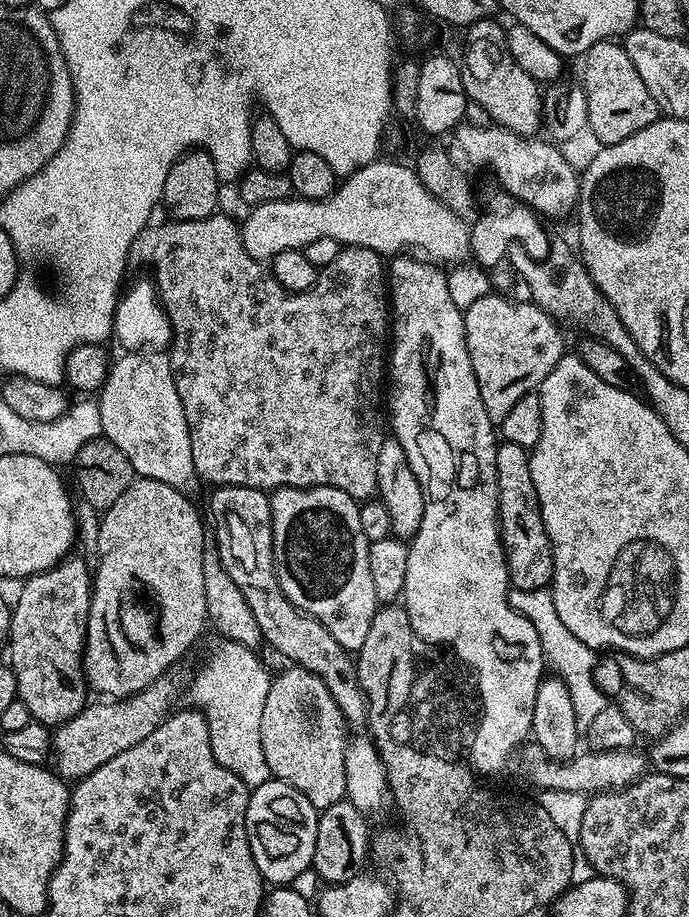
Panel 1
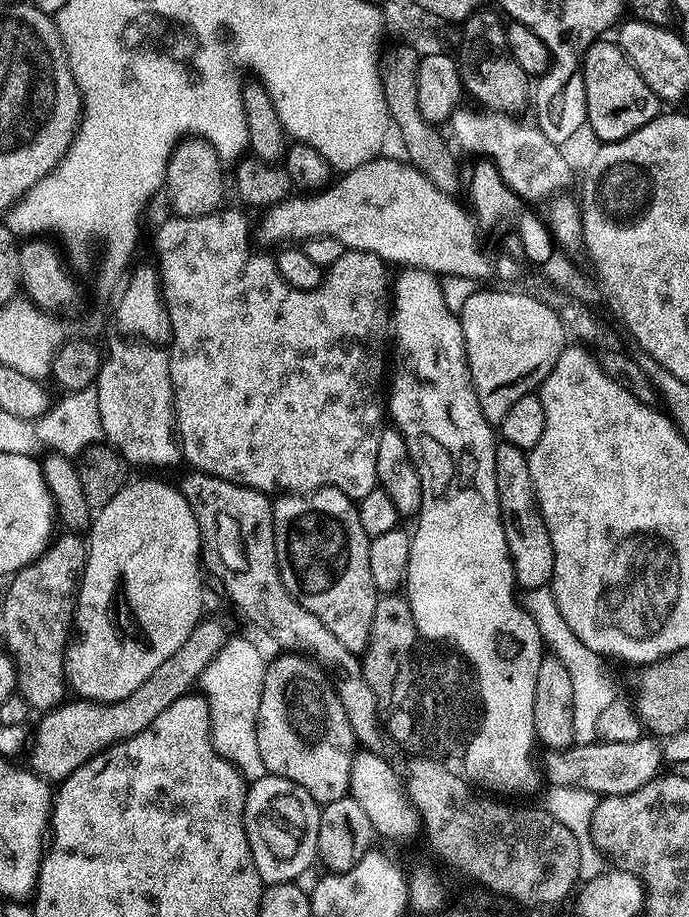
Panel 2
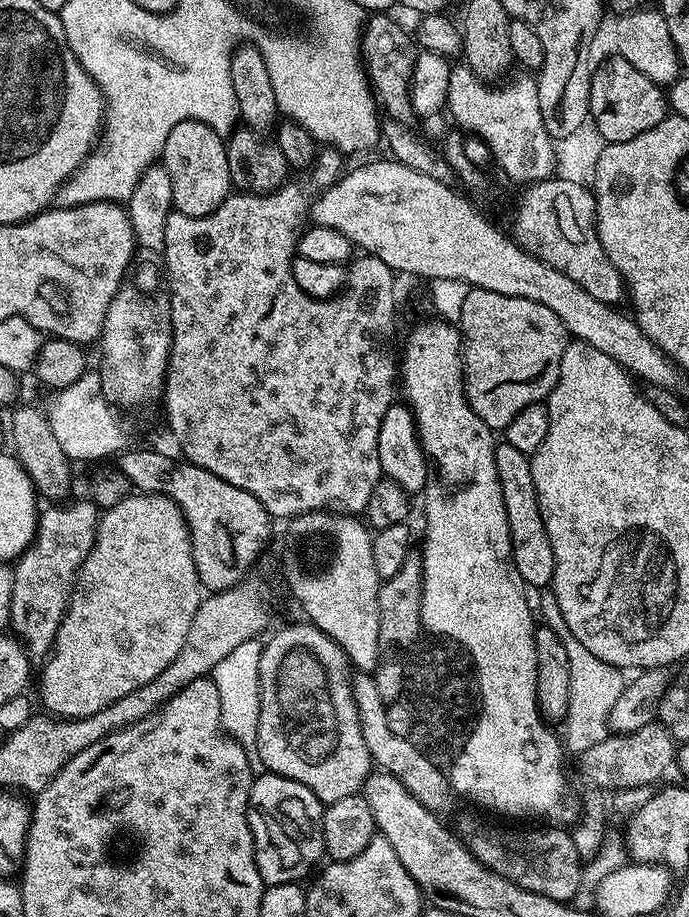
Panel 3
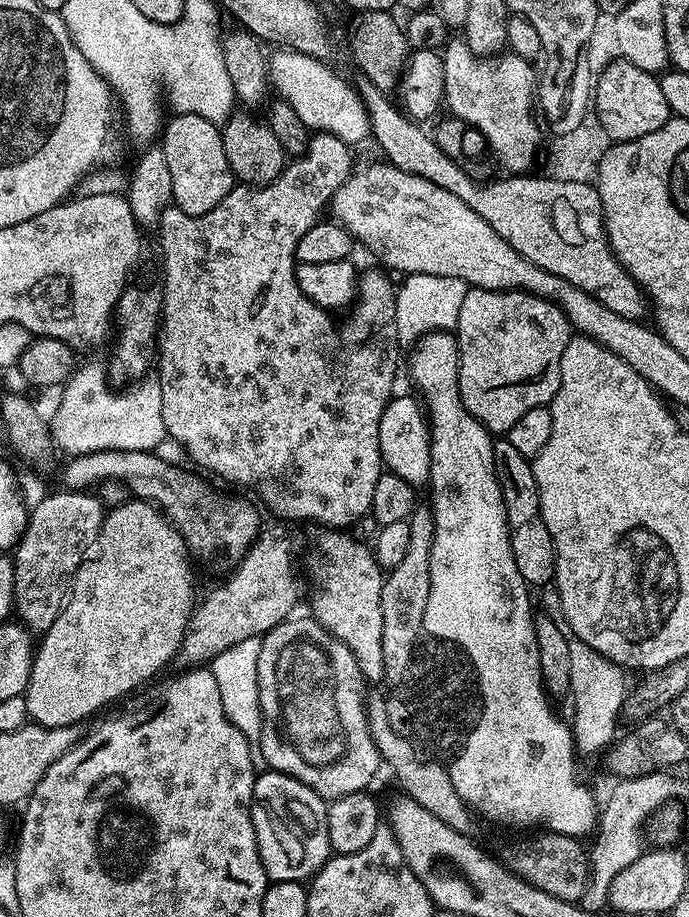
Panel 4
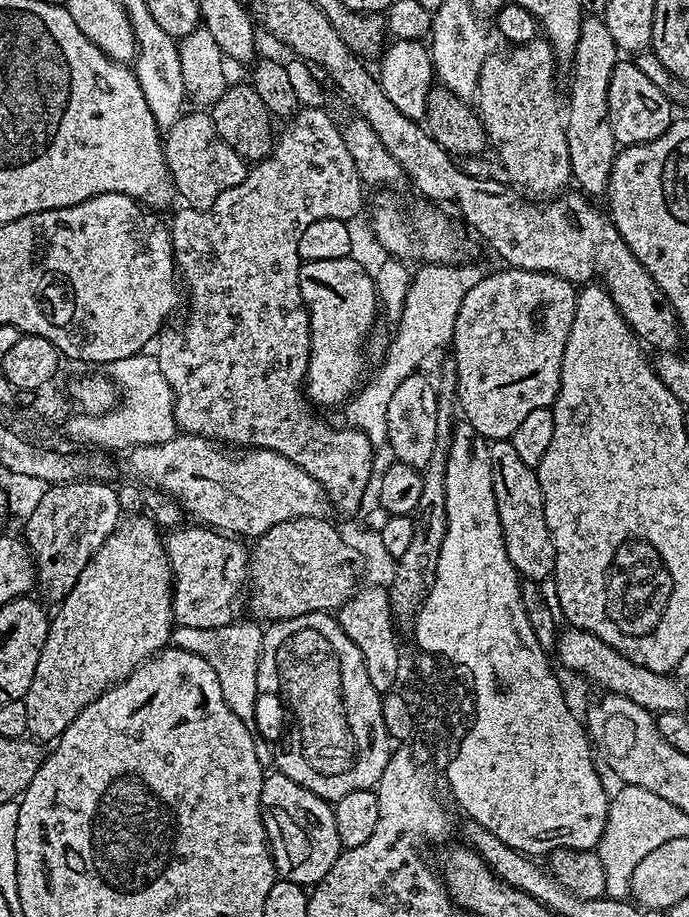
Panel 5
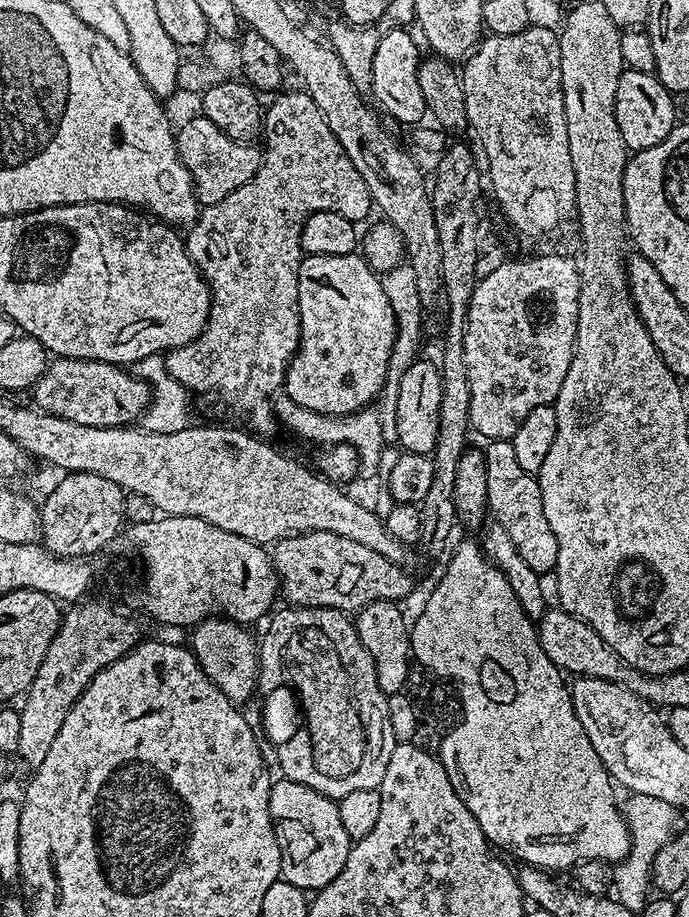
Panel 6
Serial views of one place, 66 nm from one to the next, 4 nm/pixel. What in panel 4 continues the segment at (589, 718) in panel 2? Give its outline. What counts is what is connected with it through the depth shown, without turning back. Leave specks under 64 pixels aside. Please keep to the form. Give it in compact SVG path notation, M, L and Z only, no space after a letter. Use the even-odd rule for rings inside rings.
M572 638L570 646L570 701L572 700L573 716L570 719L572 740L576 743L576 751L581 757L592 756L609 747L616 734L616 718L620 714L620 707L625 707L626 697L630 688L624 685L625 673L619 665L598 654L586 642Z

